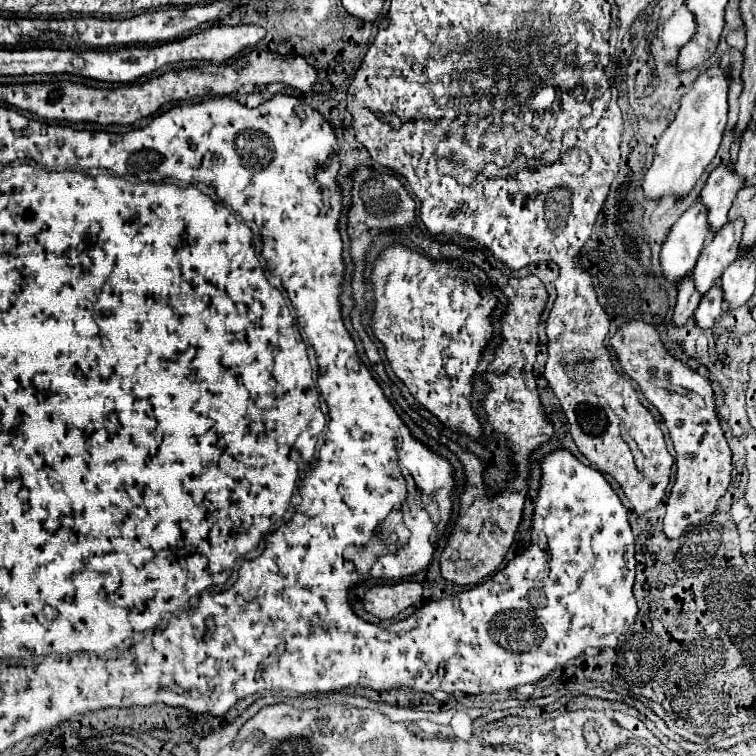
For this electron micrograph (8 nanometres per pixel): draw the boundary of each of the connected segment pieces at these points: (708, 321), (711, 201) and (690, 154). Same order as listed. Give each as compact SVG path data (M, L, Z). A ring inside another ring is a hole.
M717 281L715 287L711 287L711 289L707 291L707 295L701 297L701 303L699 303L697 311L695 311L695 321L697 321L697 325L703 327L703 329L713 327L713 323L717 321L717 317L723 313L721 305L723 305L723 291L721 291L719 281Z
M719 165L717 169L711 171L701 191L701 197L703 203L707 203L709 207L709 225L713 233L727 223L727 213L731 209L731 203L743 185L745 185L743 177L737 175L735 169L729 165Z
M713 65L695 79L693 89L681 99L679 111L659 139L653 165L645 175L643 191L647 199L661 199L663 195L675 195L677 199L683 199L693 189L705 167L713 161L727 127L729 79L729 69Z

